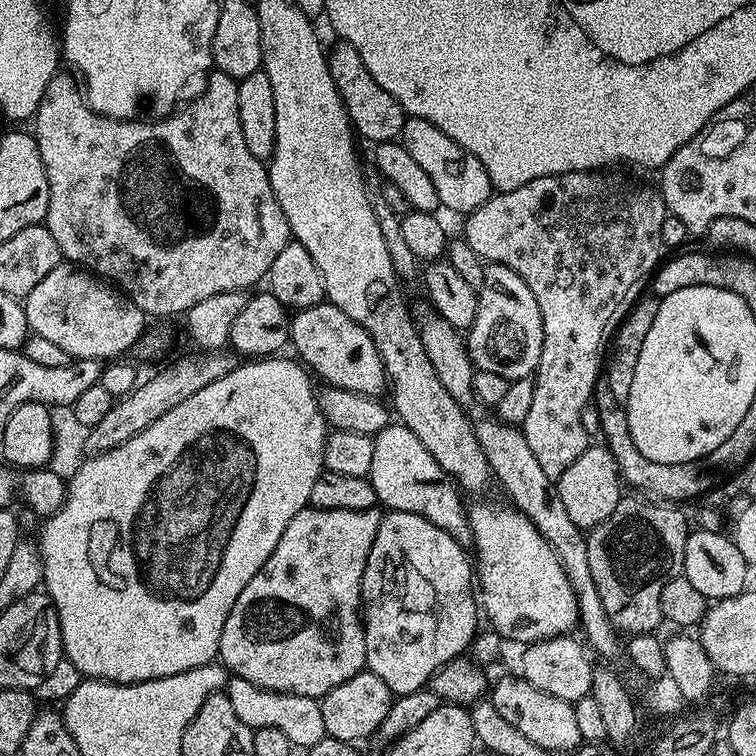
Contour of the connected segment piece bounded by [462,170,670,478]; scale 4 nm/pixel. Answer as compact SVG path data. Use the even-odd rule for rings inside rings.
M611 171L550 174L518 186L518 190L496 192L485 204L467 213L462 232L462 239L476 257L514 270L530 286L530 294L538 302L544 323L542 358L534 373L534 399L522 431L543 472L553 478L560 477L578 454L589 448L590 437L584 429L585 408L602 376L602 357L610 330L628 315L630 301L637 295L640 283L655 273L662 260L662 222L670 213L659 191L644 184L631 184L626 177L611 176L608 172Z

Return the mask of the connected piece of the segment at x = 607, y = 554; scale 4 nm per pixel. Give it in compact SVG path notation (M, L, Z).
M629 495L621 498L618 506L614 506L614 514L610 514L606 522L587 533L586 550L586 558L590 558L590 578L594 578L594 586L598 586L598 598L602 598L602 606L617 633L625 637L637 636L643 632L655 633L656 627L662 624L662 586L673 576L683 573L684 551L690 531L683 507L673 506L671 503L655 503L649 499Z

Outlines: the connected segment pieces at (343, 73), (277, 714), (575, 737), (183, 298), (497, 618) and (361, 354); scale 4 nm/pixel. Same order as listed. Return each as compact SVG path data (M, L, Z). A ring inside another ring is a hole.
M342 39L335 41L333 48L327 49L328 65L330 66L330 78L334 78L334 86L342 98L344 108L348 112L348 119L357 137L372 140L373 145L385 144L388 140L396 140L399 137L406 119L404 107L398 103L378 82L374 82L370 70L366 70L366 62L358 55L358 50L350 46L350 42Z
M232 676L226 685L226 694L230 698L230 707L238 713L238 718L251 728L274 726L274 730L282 730L286 738L290 738L293 749L306 750L328 735L326 722L322 718L322 706L315 696L303 696L293 692L275 692L262 686L254 686L254 682L246 682L246 678Z
M513 674L504 676L493 683L490 688L490 698L494 702L498 714L512 723L525 738L530 738L534 746L542 746L553 754L571 753L580 747L582 733L578 730L578 721L574 714L574 703L562 698L554 698L554 694L546 694L546 690L538 690L538 686L530 686L523 676Z
M213 71L207 77L202 94L177 108L171 116L115 120L89 108L83 95L78 91L77 85L76 88L72 85L73 77L68 76L58 74L46 86L44 97L40 99L40 105L34 117L34 123L36 123L34 135L38 142L38 150L42 154L42 166L46 170L50 190L46 227L50 230L50 234L54 234L54 242L58 242L61 257L111 282L149 317L176 316L179 312L180 315L187 314L194 306L198 306L198 302L214 294L222 294L226 290L243 292L255 289L257 287L255 284L259 280L261 283L267 277L270 266L274 266L274 258L278 258L282 246L288 244L290 233L286 218L282 214L282 206L278 206L274 198L274 190L270 186L265 161L254 158L254 154L250 154L250 149L246 146L246 138L242 138L236 79L225 72Z
M484 500L468 508L468 525L472 527L471 547L476 548L476 568L480 571L480 600L488 615L491 627L505 640L513 640L519 646L527 646L539 640L571 633L580 623L578 602L558 554L546 542L540 531L511 503L499 504L496 500Z
M325 302L299 309L291 317L291 321L290 344L293 349L296 347L295 355L317 377L320 375L325 385L357 392L363 396L380 398L385 395L386 377L378 346L374 346L370 334L366 334L366 330L358 326L354 318L342 314L338 306Z

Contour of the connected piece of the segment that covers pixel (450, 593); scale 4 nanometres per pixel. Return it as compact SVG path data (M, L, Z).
M389 511L381 519L362 574L360 598L366 605L367 671L378 674L396 696L421 691L446 662L456 660L473 647L478 635L476 596L472 593L472 564L464 552L465 545L418 514Z

